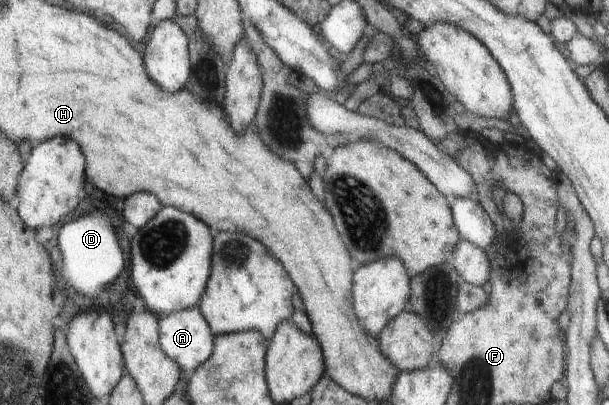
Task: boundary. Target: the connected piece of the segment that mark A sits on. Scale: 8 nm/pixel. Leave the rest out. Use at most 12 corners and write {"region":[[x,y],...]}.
{"region":[[198,306],[162,316],[159,344],[181,372],[213,354]]}

